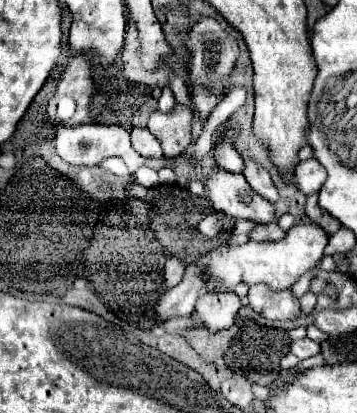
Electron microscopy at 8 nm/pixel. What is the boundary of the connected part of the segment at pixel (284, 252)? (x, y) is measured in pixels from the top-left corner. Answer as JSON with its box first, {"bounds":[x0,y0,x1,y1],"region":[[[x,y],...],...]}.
{"bounds":[206,223,330,291],"region":[[[300,223],[290,227],[286,231],[286,237],[280,241],[272,241],[272,243],[248,241],[240,247],[224,247],[210,255],[206,279],[218,277],[226,289],[238,283],[246,283],[246,285],[266,283],[272,291],[286,291],[298,281],[300,275],[314,269],[322,261],[328,239],[330,235],[316,223]]]}

